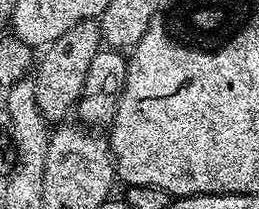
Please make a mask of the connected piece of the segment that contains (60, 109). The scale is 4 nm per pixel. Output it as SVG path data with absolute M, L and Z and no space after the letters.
M83 19L74 25L74 29L66 29L62 37L43 48L36 67L35 78L36 99L44 120L50 125L60 125L65 122L68 114L73 114L74 108L80 102L80 94L86 85L86 73L90 73L90 61L102 49L100 25L96 19Z

